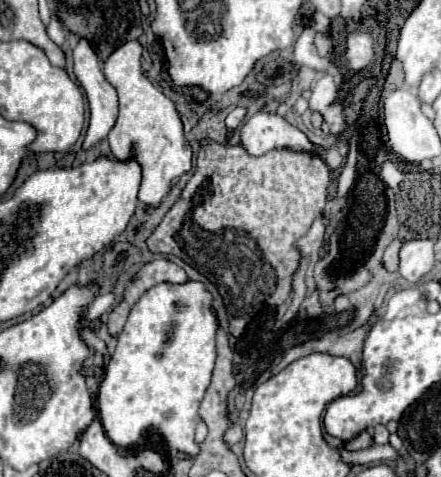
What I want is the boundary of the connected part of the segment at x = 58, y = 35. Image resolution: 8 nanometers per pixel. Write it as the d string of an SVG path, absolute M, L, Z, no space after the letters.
M52 16L52 22L50 22L50 26L48 26L48 36L50 36L50 40L52 40L56 46L62 46L62 44L64 44L66 34L64 34L62 26L58 26L58 18L54 18L54 16Z

